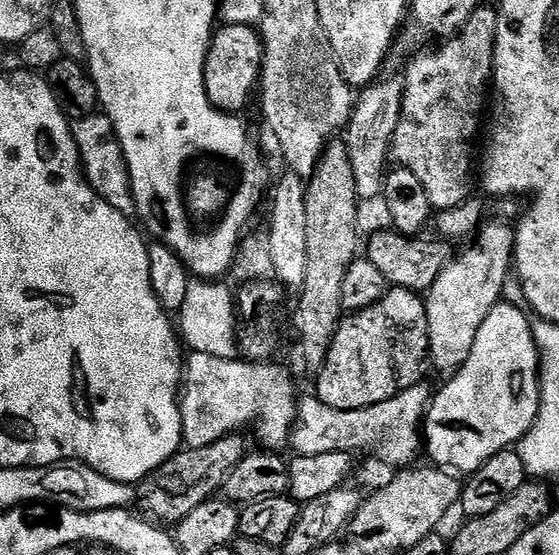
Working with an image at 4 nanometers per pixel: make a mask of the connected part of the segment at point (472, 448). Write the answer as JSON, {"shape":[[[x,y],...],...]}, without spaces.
{"shape":[[[501,301],[490,309],[460,370],[449,378],[452,380],[441,391],[433,394],[422,424],[422,447],[432,458],[429,460],[441,469],[451,469],[456,473],[477,471],[483,463],[490,461],[490,457],[494,457],[494,453],[507,451],[519,444],[536,420],[540,408],[540,353],[532,335],[533,320],[528,320],[529,314],[523,306],[516,306],[520,305]]]}

